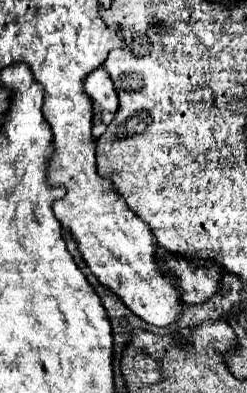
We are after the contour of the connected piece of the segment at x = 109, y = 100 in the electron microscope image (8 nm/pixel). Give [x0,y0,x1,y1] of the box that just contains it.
[84,67,118,113]

